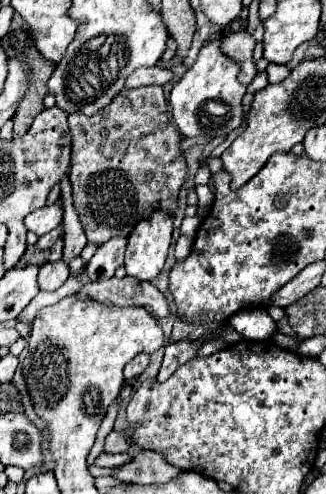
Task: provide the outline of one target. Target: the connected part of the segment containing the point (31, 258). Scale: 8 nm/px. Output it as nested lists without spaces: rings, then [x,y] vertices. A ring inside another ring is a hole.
[[[32,245],[32,247],[28,247],[28,249],[26,249],[26,253],[22,255],[22,259],[18,261],[18,265],[16,265],[16,267],[44,265],[44,263],[46,263],[46,259],[48,259],[48,253],[50,253],[50,251],[42,251],[42,249],[38,249],[36,245]]]

